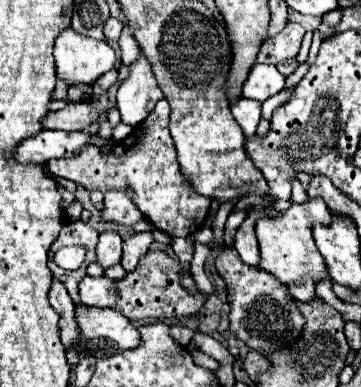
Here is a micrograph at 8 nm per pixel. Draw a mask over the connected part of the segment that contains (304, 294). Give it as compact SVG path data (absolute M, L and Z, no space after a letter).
M307 278L303 284L295 284L295 286L289 286L289 290L291 290L291 294L297 298L297 300L311 300L311 296L315 296L315 284Z

